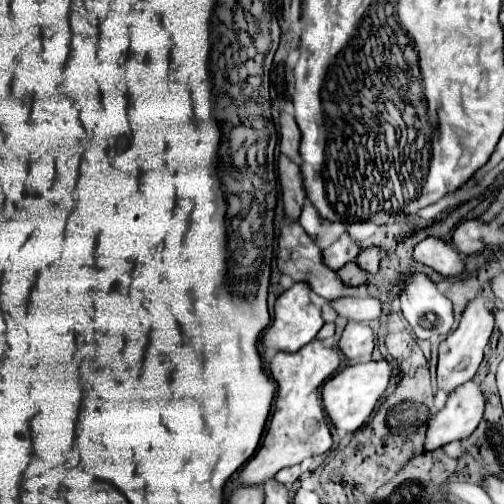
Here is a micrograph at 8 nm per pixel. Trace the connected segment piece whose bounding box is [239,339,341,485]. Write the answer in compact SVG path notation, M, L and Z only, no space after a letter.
M311 341L295 353L275 353L269 363L269 375L277 383L277 393L273 399L273 413L267 425L265 437L259 451L243 465L239 473L241 485L261 485L275 477L283 467L301 463L307 457L323 455L331 449L331 427L325 421L325 411L321 407L319 385L327 381L339 367L341 355L337 349L325 347L323 341Z

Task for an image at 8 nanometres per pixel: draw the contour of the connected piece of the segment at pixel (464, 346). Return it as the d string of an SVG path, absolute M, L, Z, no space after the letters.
M477 297L469 303L469 307L465 309L459 329L455 329L445 341L441 341L439 345L439 361L437 361L437 387L445 393L453 393L459 385L471 381L477 373L477 367L483 359L483 351L489 343L491 331L495 327L493 321L493 313L487 305L487 297Z

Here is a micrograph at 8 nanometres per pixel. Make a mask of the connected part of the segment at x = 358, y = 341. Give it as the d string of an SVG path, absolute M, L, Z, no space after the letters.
M349 321L341 339L339 339L339 351L345 359L355 361L363 355L371 355L373 347L375 347L375 335L371 331L371 327L363 325L363 323L353 323Z

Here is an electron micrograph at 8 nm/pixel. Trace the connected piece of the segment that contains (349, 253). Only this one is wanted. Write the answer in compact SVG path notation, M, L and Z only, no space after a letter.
M343 233L333 245L323 249L323 261L325 265L329 265L329 269L339 271L345 263L355 261L359 251L361 251L359 243L355 243L347 233Z

